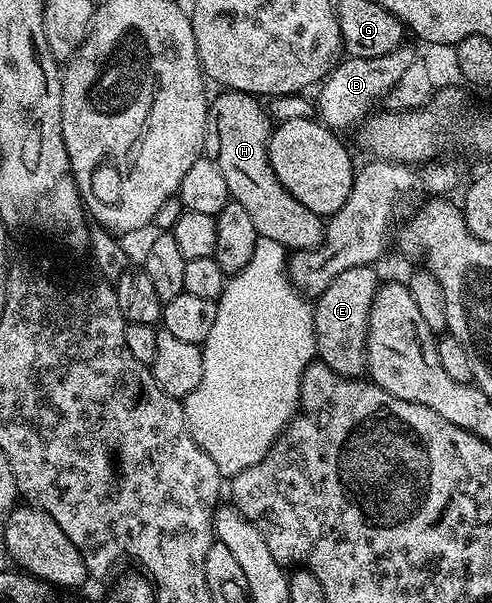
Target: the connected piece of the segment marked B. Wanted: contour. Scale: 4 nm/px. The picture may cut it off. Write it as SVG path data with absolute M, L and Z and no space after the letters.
M403 44L391 54L384 56L343 57L338 65L326 75L317 91L319 94L318 98L316 97L316 114L322 125L329 126L335 132L350 129L353 131L361 127L371 117L375 109L373 106L385 99L386 94L400 80L400 76L408 72L408 64L412 64L415 60L416 54L409 44Z

